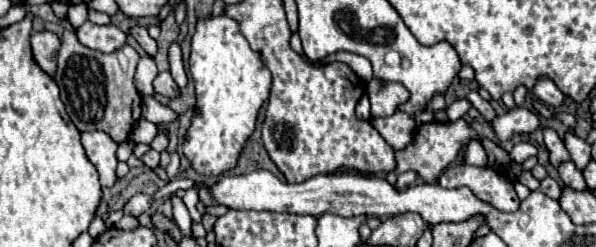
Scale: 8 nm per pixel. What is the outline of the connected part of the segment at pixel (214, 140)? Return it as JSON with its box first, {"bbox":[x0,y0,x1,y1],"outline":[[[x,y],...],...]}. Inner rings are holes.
{"bbox":[183,16,271,176],"outline":[[[229,16],[197,20],[191,42],[189,72],[197,92],[197,114],[193,114],[183,154],[199,174],[217,176],[235,166],[245,140],[255,130],[257,112],[269,98],[271,72],[263,64],[261,54],[251,50],[239,24]]]}

